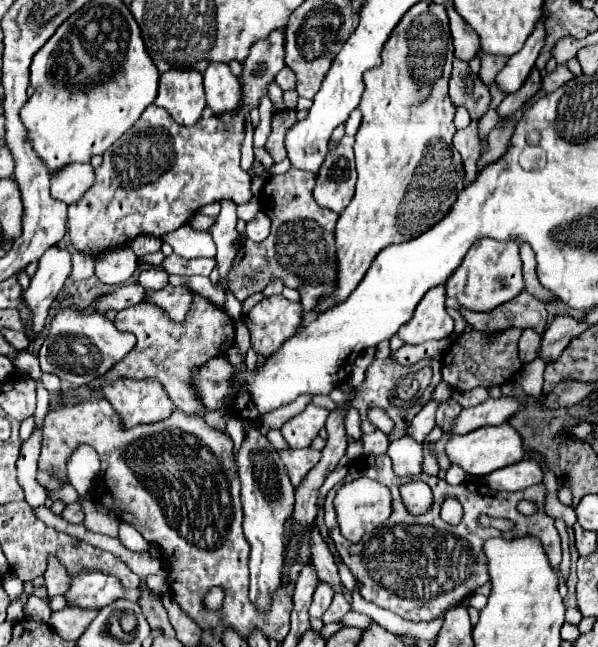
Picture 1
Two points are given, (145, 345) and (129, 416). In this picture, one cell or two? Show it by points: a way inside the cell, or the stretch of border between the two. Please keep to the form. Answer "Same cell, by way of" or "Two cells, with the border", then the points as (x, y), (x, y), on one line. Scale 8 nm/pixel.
Two cells, with the border (109, 384), (116, 383), (116, 380), (119, 379), (157, 379), (157, 383), (160, 383), (161, 387), (164, 390)

